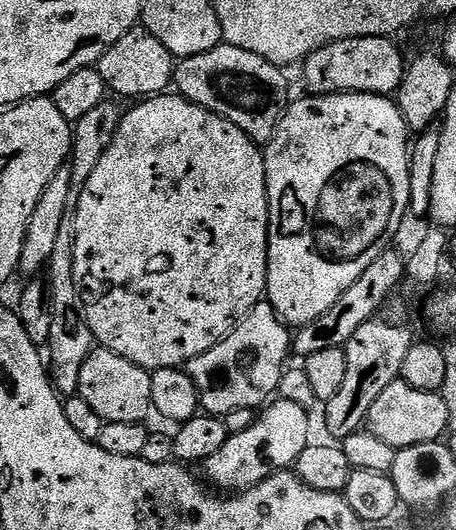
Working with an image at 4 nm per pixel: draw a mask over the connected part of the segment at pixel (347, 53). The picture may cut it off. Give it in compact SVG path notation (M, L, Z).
M376 35L375 37L351 37L343 41L335 41L323 45L323 49L315 49L303 61L305 67L305 87L309 95L346 95L347 93L371 93L372 95L392 96L401 87L405 76L407 59L401 56L399 48L393 44L392 38Z

